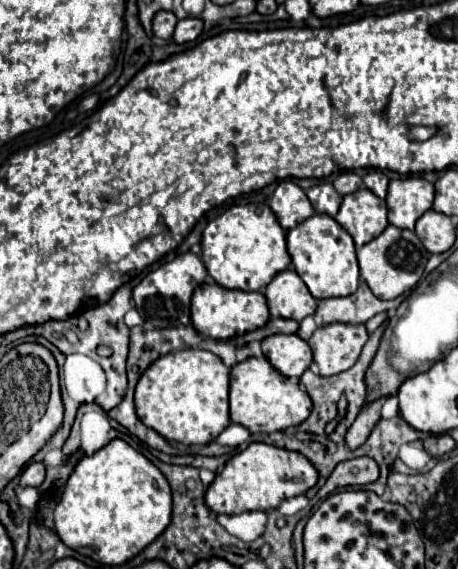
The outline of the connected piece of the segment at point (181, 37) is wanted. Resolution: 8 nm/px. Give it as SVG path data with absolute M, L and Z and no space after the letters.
M186 17L182 21L178 21L176 31L172 35L174 43L182 45L182 43L192 43L198 39L198 35L202 33L202 21L194 19L194 17Z

